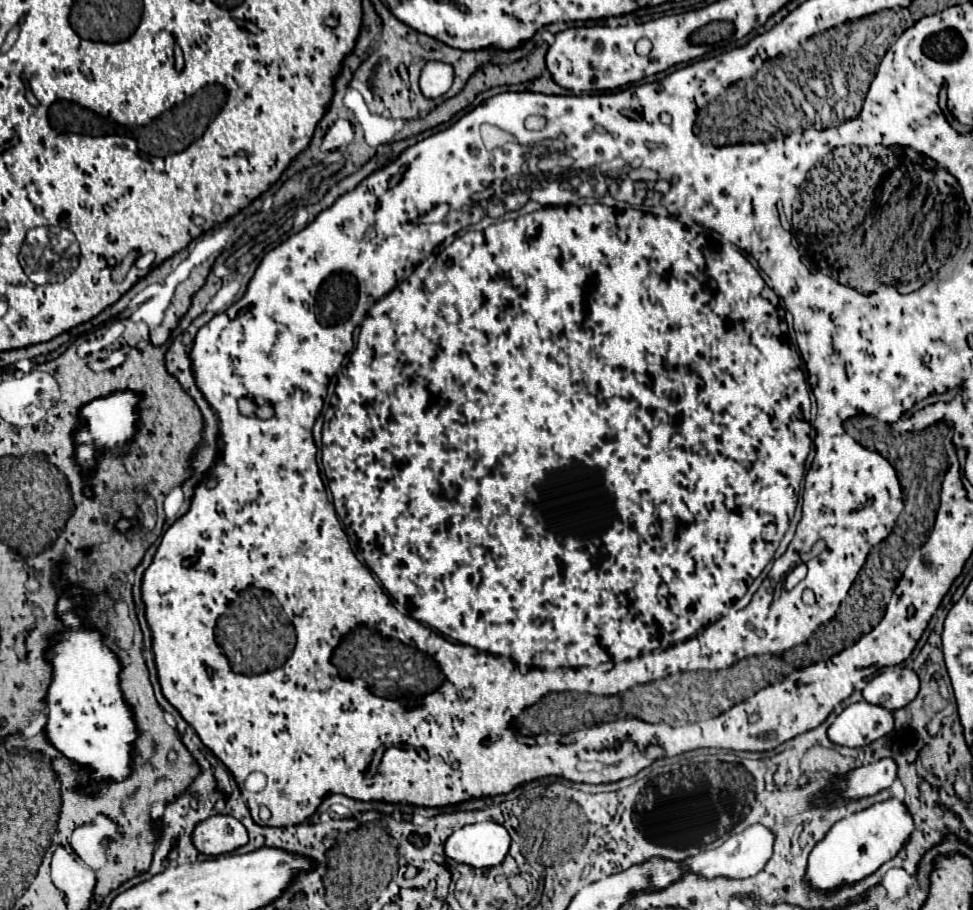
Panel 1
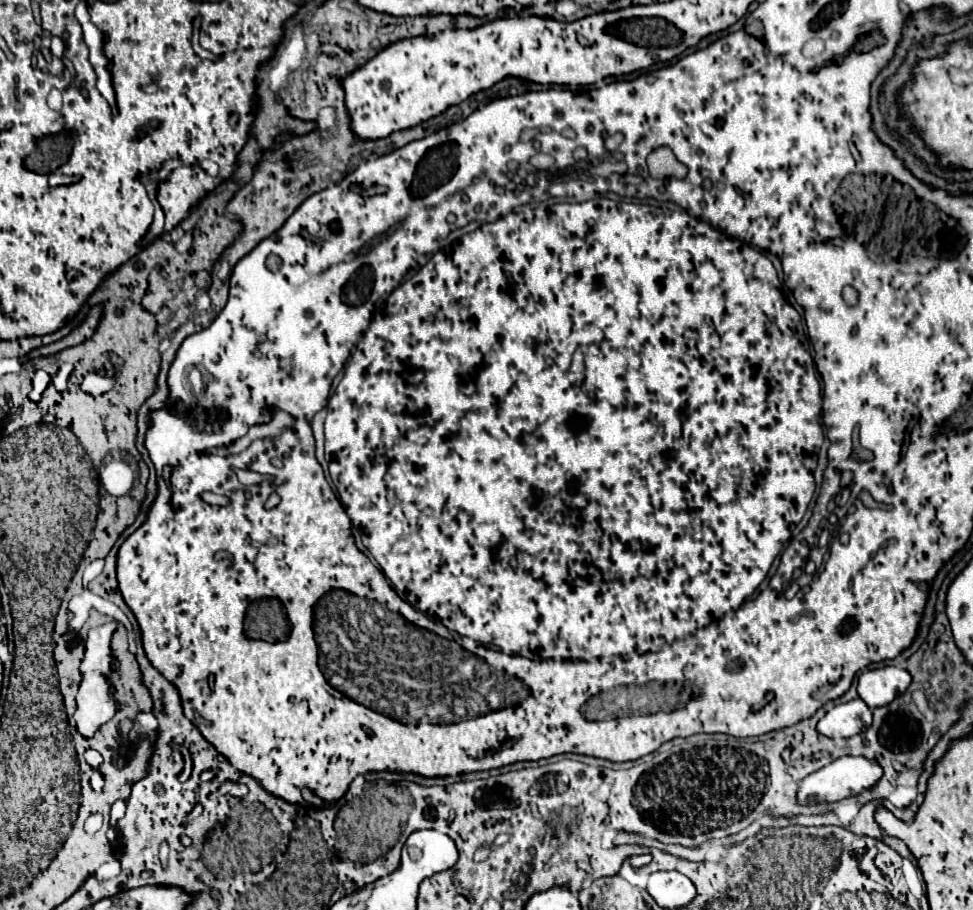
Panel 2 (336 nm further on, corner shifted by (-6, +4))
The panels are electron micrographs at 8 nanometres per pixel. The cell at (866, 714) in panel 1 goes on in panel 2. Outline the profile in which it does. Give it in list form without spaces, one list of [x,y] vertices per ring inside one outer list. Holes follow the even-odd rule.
[[[862,699],[840,703],[830,709],[820,721],[818,731],[830,739],[854,737],[872,725],[872,711]]]

